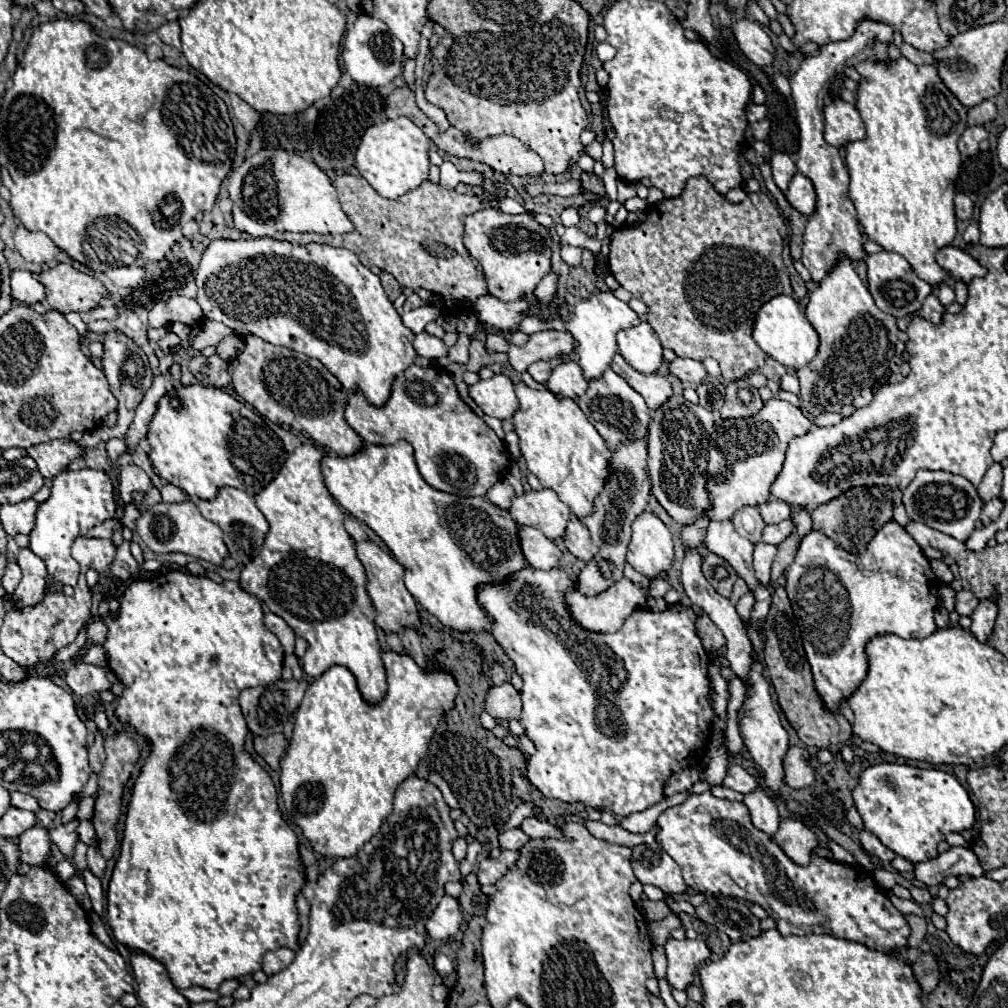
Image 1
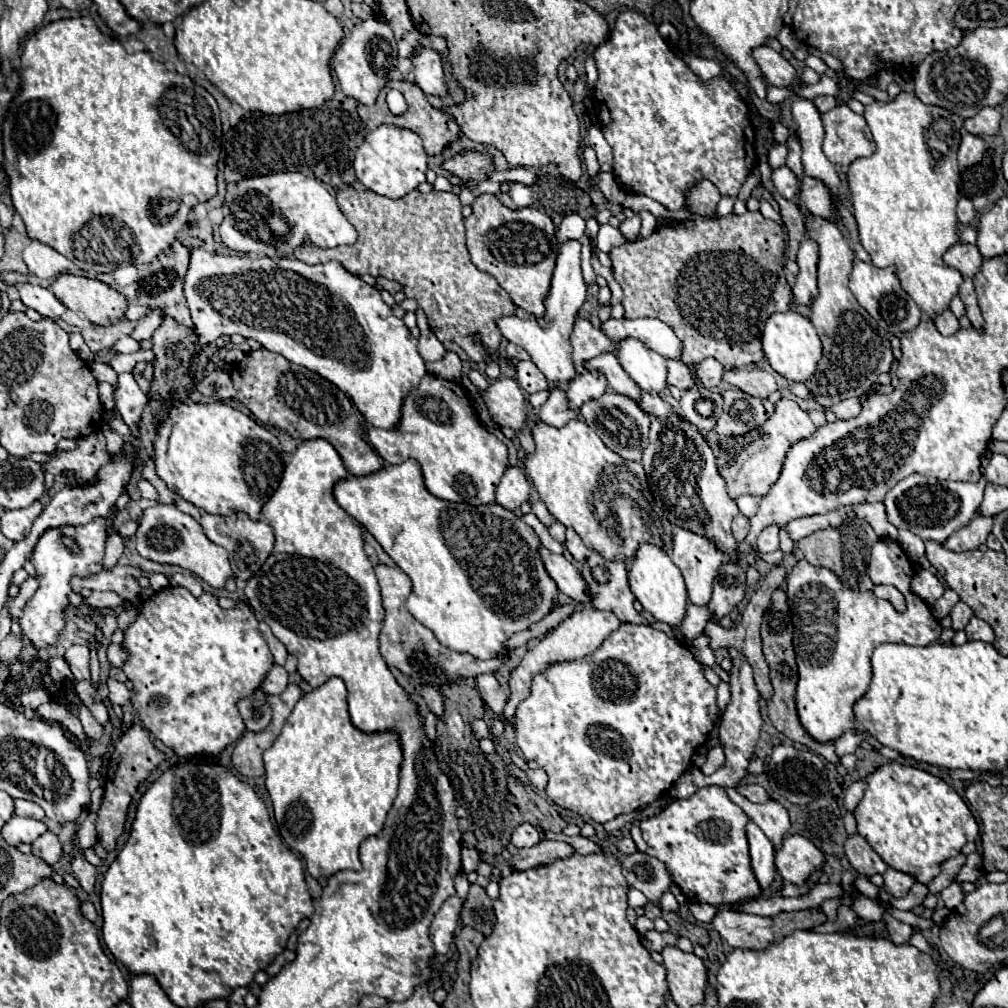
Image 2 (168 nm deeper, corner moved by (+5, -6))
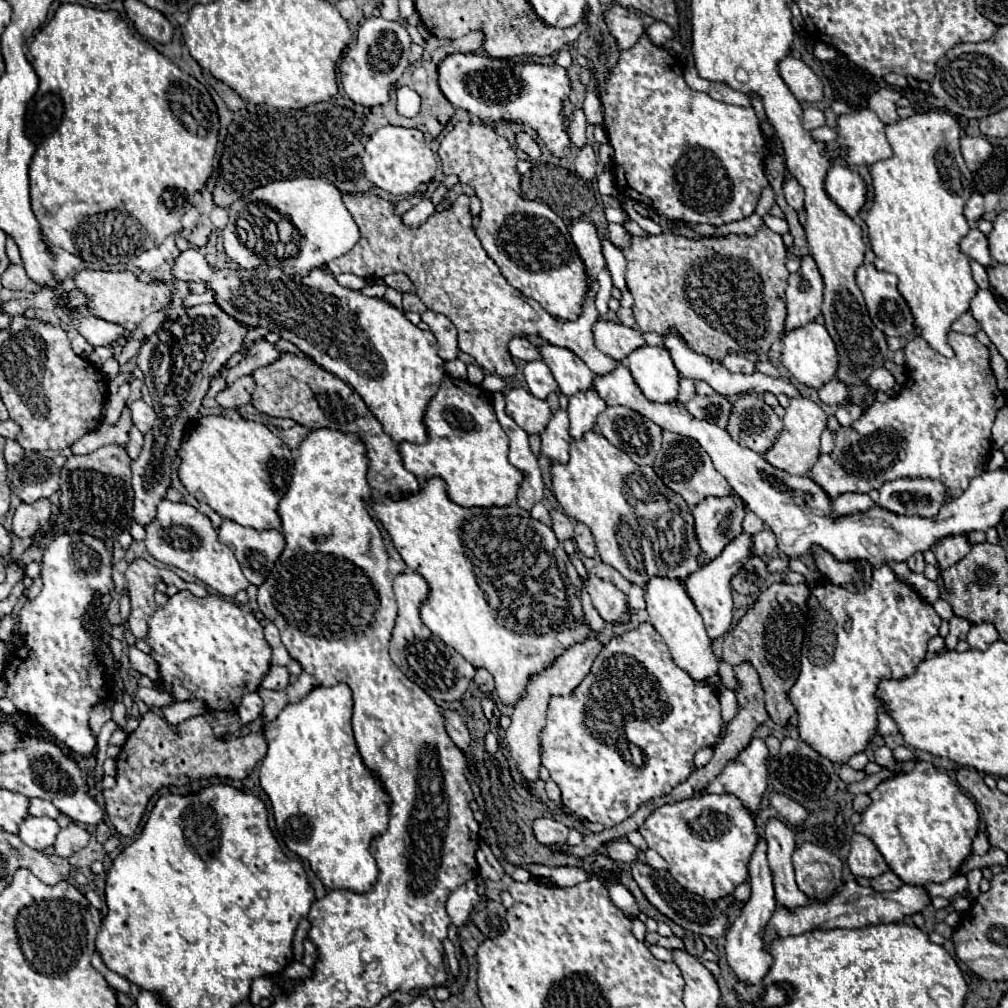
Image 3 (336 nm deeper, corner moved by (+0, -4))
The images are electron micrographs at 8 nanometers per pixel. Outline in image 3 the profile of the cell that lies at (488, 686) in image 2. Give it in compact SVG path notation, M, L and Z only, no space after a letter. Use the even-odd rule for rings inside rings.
M477 668L477 672L475 672L475 684L479 684L479 690L481 692L493 692L493 676L485 670L485 668Z

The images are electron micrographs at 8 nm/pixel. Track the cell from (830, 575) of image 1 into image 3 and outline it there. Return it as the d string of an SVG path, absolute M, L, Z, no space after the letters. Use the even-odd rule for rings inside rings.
M887 564L873 572L871 588L861 594L847 592L829 582L813 582L811 590L807 602L809 624L801 648L801 672L789 690L789 698L797 710L801 740L833 764L845 764L853 754L865 752L877 736L877 714L883 708L883 700L875 696L877 684L887 678L901 680L915 672L927 654L927 642L939 634L941 618L913 588L899 582Z

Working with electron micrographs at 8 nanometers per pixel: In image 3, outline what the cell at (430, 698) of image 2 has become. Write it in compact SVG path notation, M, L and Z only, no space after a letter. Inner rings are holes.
M447 710L445 712L445 720L447 720L447 732L449 732L449 736L451 736L451 740L461 748L461 750L469 750L469 730L467 730L467 726L465 726L465 722L463 722L463 718L457 714L457 712L453 712L453 710Z

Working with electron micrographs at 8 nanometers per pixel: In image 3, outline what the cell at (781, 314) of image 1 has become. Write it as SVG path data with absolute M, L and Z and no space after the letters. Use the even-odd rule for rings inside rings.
M809 322L809 324L801 326L801 328L795 328L793 332L787 332L783 336L781 358L783 358L783 366L801 384L805 384L809 388L815 388L815 390L819 390L829 380L833 380L833 376L837 374L837 366L839 366L839 356L837 356L835 342L831 340L829 332L825 330L825 326L821 322Z

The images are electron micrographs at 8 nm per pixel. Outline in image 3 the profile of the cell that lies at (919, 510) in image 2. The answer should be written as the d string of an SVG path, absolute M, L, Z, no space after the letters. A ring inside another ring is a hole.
M891 480L879 488L879 504L891 512L935 516L945 500L945 488L935 480Z

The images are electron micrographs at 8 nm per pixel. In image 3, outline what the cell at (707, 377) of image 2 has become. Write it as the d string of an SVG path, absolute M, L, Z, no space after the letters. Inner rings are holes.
M729 354L723 358L723 364L725 368L729 368L731 372L743 372L743 374L749 374L755 370L755 362L739 356L739 354Z

